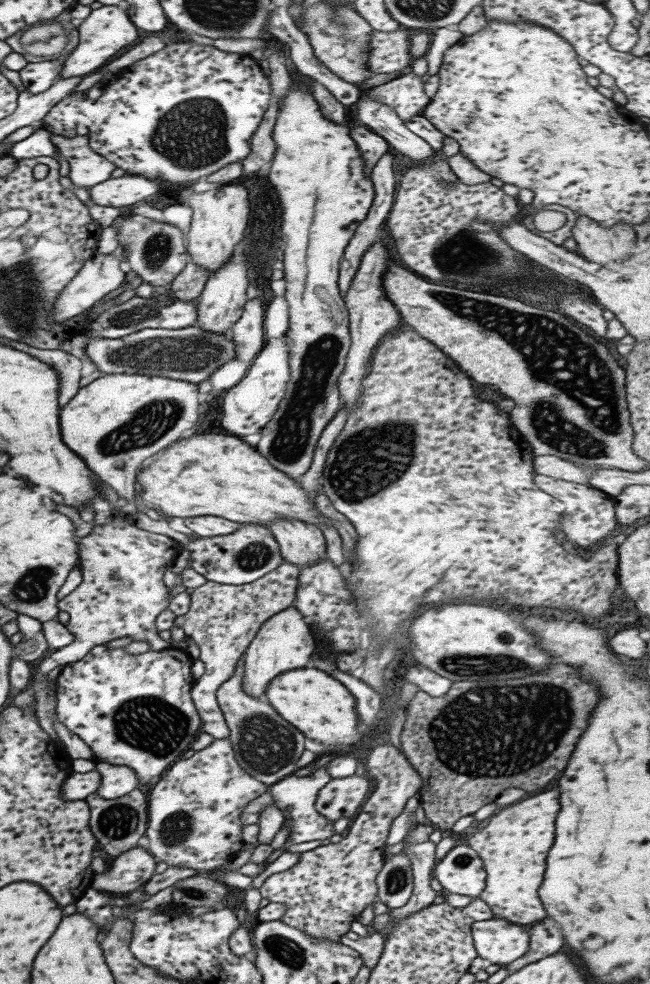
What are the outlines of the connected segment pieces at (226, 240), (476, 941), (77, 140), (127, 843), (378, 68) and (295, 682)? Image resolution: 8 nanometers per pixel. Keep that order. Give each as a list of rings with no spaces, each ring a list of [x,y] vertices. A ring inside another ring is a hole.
[[[240,180],[221,186],[211,186],[205,192],[195,193],[192,190],[181,190],[181,202],[187,202],[192,210],[189,231],[187,232],[187,254],[195,266],[207,270],[209,275],[219,270],[231,257],[235,246],[242,238],[243,229],[247,226],[249,206],[247,192]]]
[[[479,920],[471,924],[470,931],[472,946],[486,964],[505,966],[527,952],[528,932],[507,920]]]
[[[51,134],[49,139],[57,146],[61,157],[67,161],[69,165],[67,178],[75,189],[88,189],[94,184],[107,180],[115,168],[111,162],[107,162],[89,148],[86,135],[75,134],[73,137],[63,137],[60,134]]]
[[[133,789],[131,792],[113,799],[97,796],[97,792],[91,792],[84,798],[89,812],[88,828],[95,838],[98,848],[116,858],[121,852],[136,846],[137,840],[144,835],[146,830],[148,815],[145,798],[139,789]]]
[[[399,25],[393,32],[371,30],[367,65],[371,74],[399,74],[412,61],[407,29]]]
[[[313,667],[295,668],[287,670],[283,676],[275,676],[266,687],[263,694],[266,702],[285,722],[295,726],[304,738],[336,748],[360,743],[363,738],[363,731],[359,730],[359,717],[355,714],[355,697],[327,672]]]

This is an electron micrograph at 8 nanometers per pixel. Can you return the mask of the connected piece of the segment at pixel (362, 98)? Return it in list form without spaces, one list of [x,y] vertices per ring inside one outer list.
[[[359,88],[357,104],[357,120],[371,131],[387,141],[397,152],[407,156],[415,163],[425,163],[438,154],[419,136],[409,132],[397,118],[393,107],[367,97],[365,88]]]

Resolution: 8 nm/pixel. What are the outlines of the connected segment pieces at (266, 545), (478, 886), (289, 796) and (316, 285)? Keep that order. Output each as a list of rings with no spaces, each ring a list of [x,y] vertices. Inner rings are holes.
[[[243,523],[226,535],[201,537],[201,540],[195,536],[189,537],[189,540],[191,542],[185,544],[189,551],[187,566],[201,574],[206,581],[217,584],[249,584],[284,562],[270,530],[260,524]]]
[[[455,845],[435,862],[432,878],[442,886],[442,893],[474,899],[483,890],[486,875],[481,859],[473,849]]]
[[[321,766],[310,775],[302,777],[297,777],[293,774],[287,775],[268,787],[267,791],[273,796],[273,803],[276,808],[279,810],[287,808],[289,813],[289,819],[283,820],[280,828],[287,829],[287,839],[291,839],[291,847],[311,840],[329,839],[333,835],[331,831],[333,821],[322,818],[321,814],[313,807],[317,792],[331,779],[331,776],[325,772],[325,766]]]
[[[290,90],[283,97],[271,136],[275,144],[271,168],[267,177],[277,192],[281,206],[281,225],[279,234],[285,240],[283,248],[283,278],[285,291],[283,298],[287,302],[288,326],[284,336],[288,339],[287,361],[289,381],[281,402],[269,422],[260,432],[255,450],[279,472],[291,476],[292,482],[298,482],[299,476],[310,468],[314,445],[323,428],[337,410],[337,379],[343,371],[344,361],[349,349],[348,312],[344,300],[337,289],[339,260],[345,246],[352,239],[354,230],[367,216],[373,202],[373,185],[370,176],[363,171],[365,163],[349,136],[346,124],[336,124],[328,120],[315,103],[313,95],[307,90]]]

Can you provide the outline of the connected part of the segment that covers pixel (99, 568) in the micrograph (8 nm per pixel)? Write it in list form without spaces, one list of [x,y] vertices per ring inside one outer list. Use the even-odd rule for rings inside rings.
[[[117,514],[107,524],[93,525],[87,535],[77,539],[77,544],[81,582],[65,598],[56,602],[58,610],[67,612],[67,616],[69,616],[65,628],[73,634],[73,641],[33,665],[34,673],[32,674],[32,685],[30,687],[33,691],[33,697],[35,697],[35,714],[39,728],[42,728],[50,736],[50,740],[57,744],[60,744],[60,741],[57,734],[55,734],[55,730],[53,730],[53,726],[51,726],[51,721],[56,718],[55,686],[52,682],[45,682],[45,673],[49,669],[77,662],[94,646],[105,645],[110,640],[125,638],[125,636],[129,636],[131,640],[147,642],[149,644],[148,650],[153,650],[153,652],[170,648],[170,645],[157,635],[158,630],[154,622],[160,612],[168,609],[169,600],[167,600],[167,597],[169,596],[167,596],[167,591],[169,590],[163,584],[162,576],[179,551],[178,543],[166,535],[137,528],[133,524],[132,516]]]

